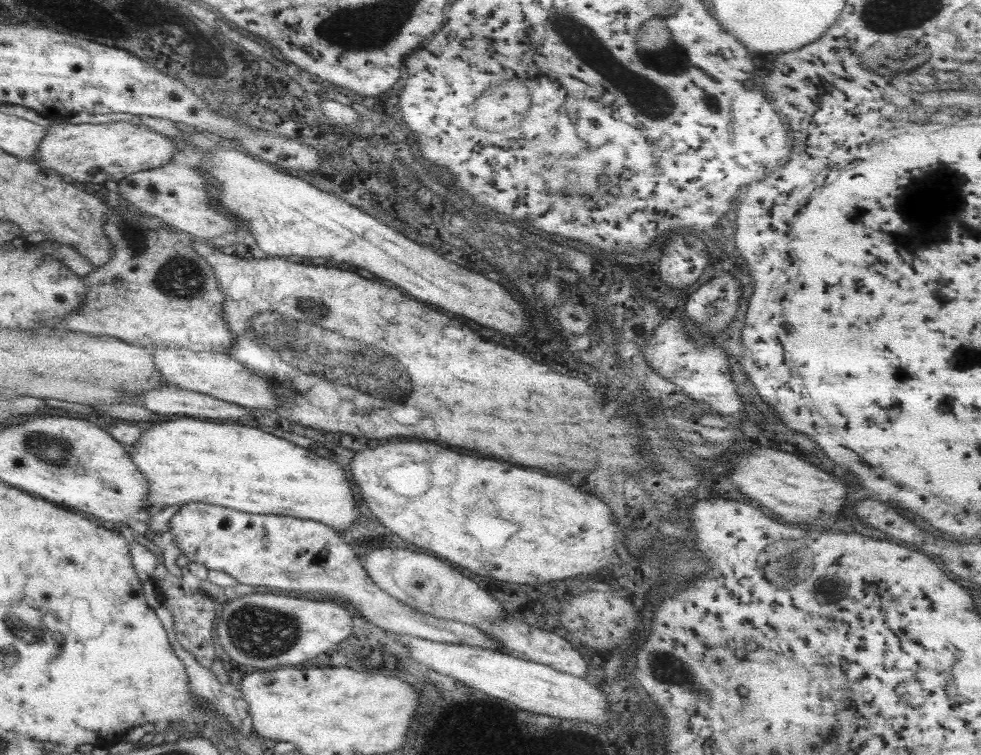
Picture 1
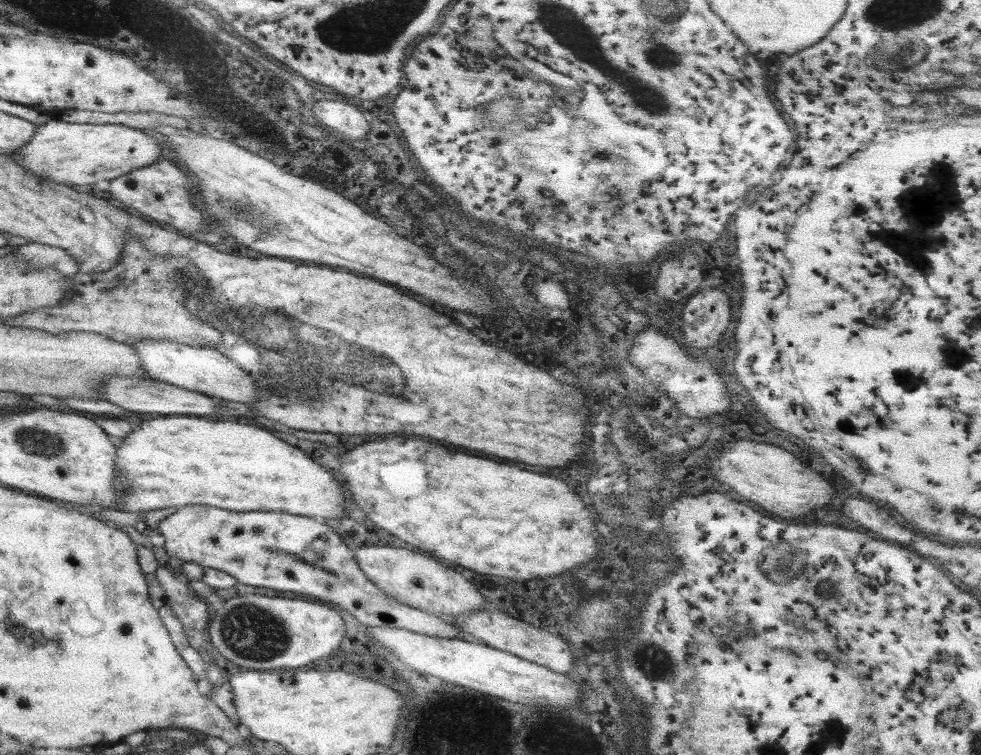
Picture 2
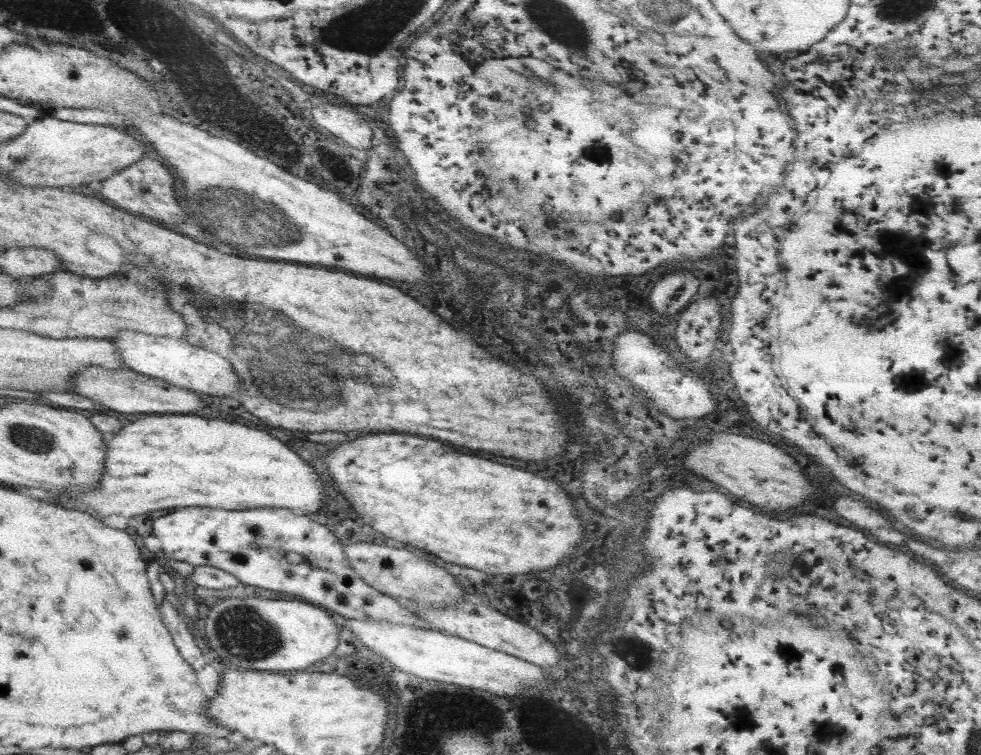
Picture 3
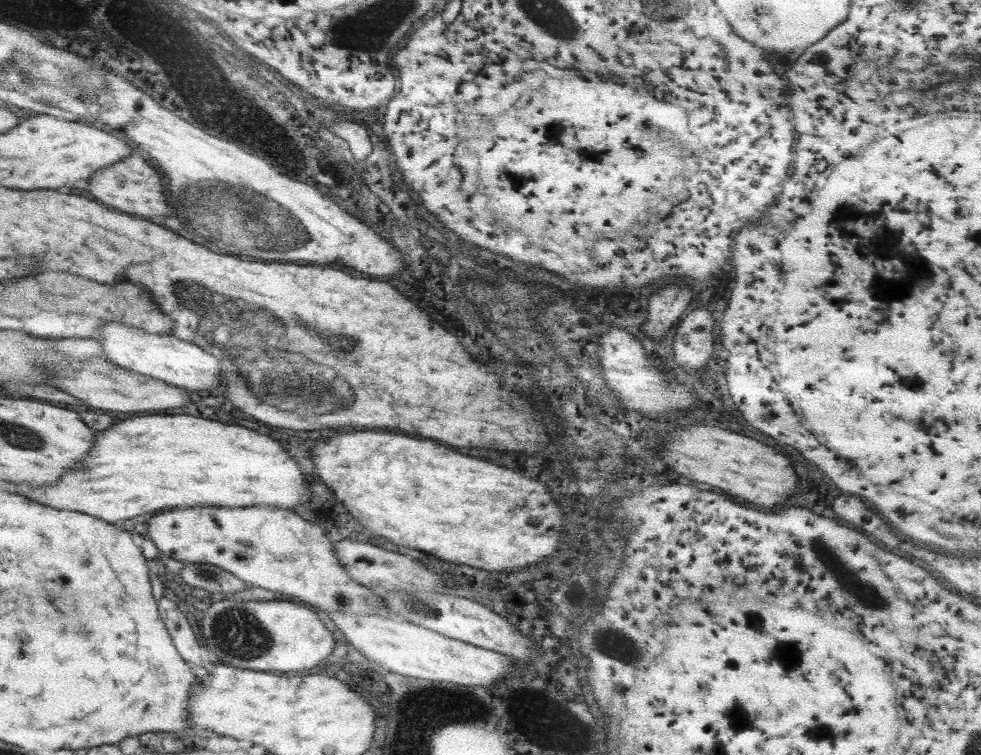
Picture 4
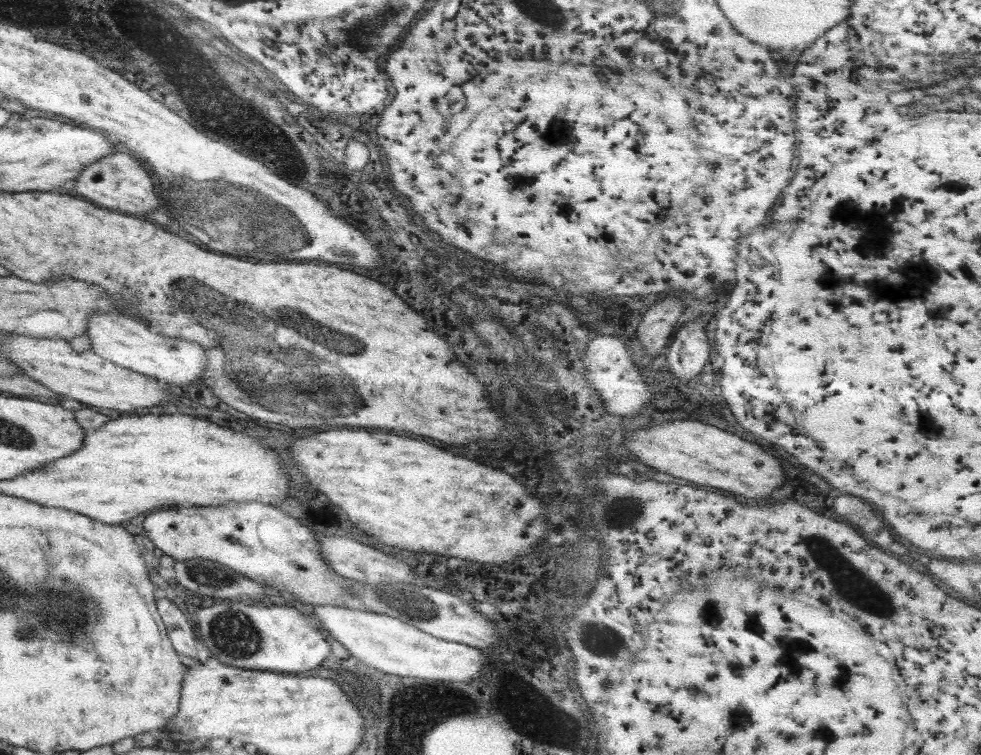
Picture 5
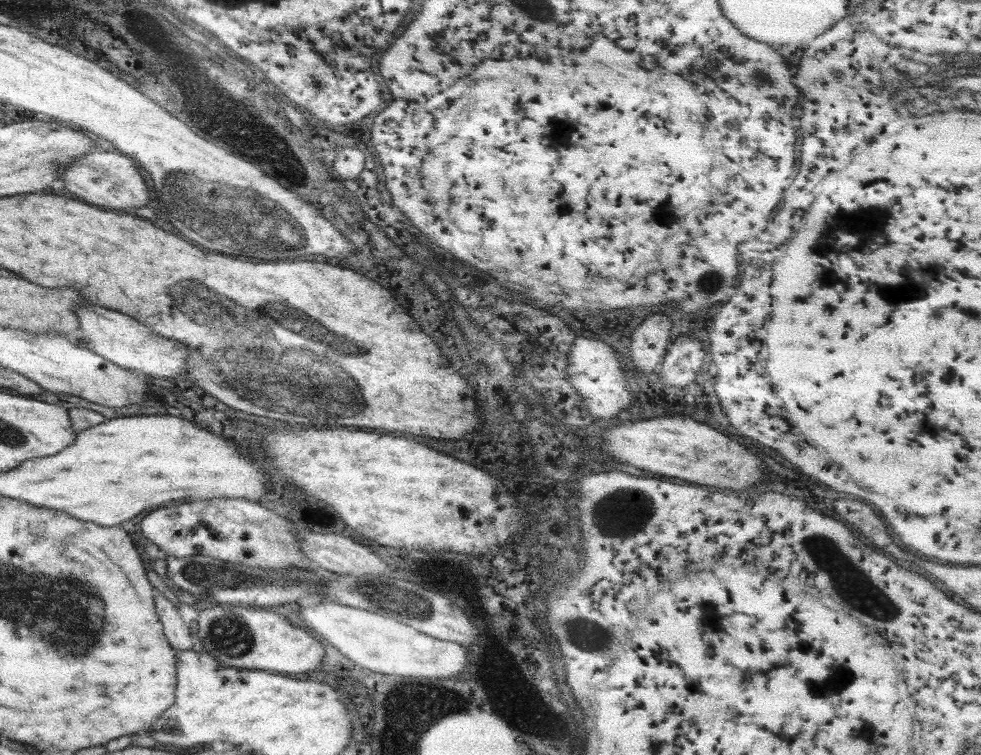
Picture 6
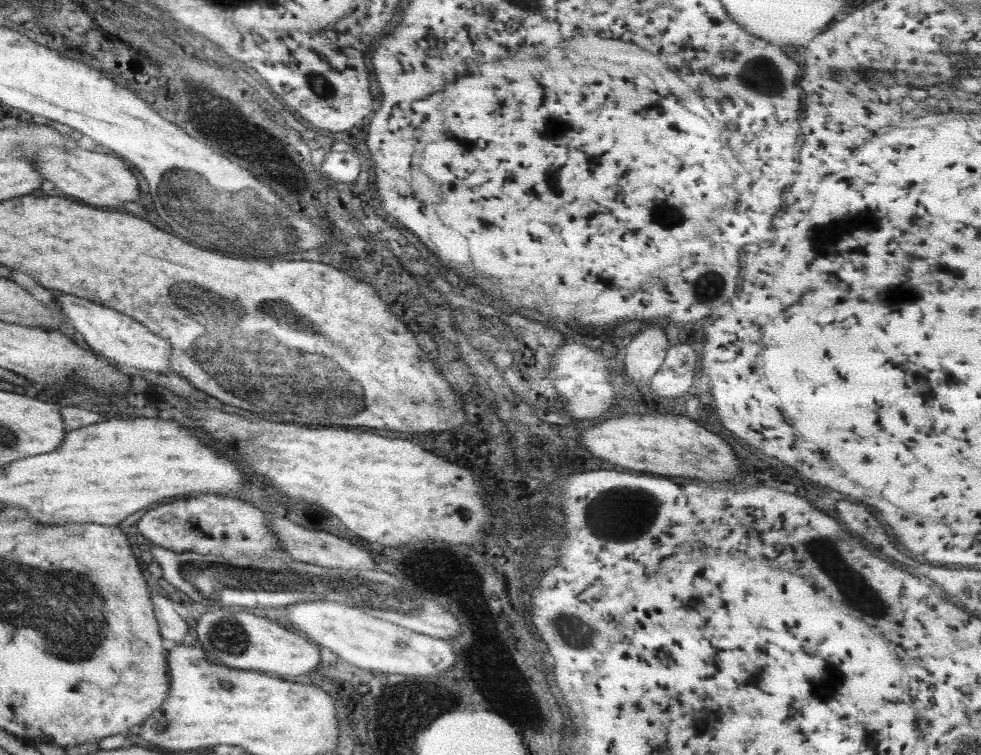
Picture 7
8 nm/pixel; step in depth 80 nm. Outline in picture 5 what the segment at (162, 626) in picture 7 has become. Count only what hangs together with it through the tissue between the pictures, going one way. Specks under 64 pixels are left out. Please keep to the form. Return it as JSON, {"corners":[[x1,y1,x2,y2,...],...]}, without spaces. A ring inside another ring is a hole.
{"corners":[[158,598,157,611,177,654,183,660,201,657,190,623,188,623,186,615,178,609,178,605,172,603,168,598]]}

